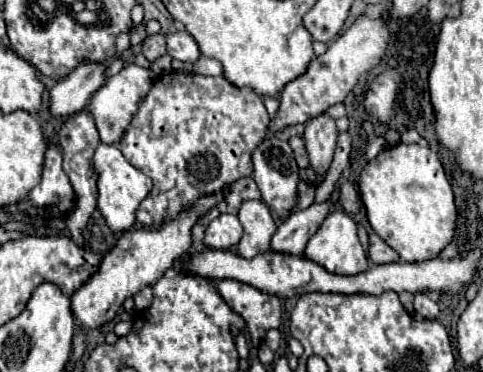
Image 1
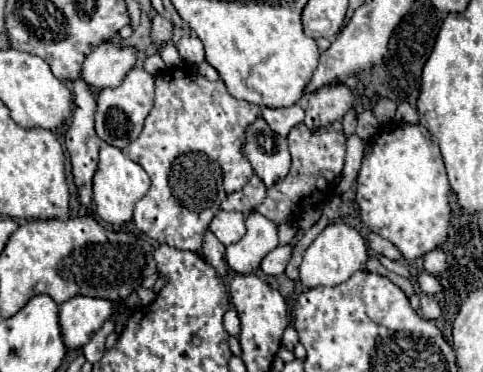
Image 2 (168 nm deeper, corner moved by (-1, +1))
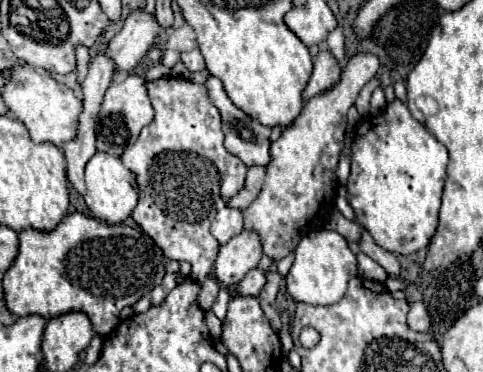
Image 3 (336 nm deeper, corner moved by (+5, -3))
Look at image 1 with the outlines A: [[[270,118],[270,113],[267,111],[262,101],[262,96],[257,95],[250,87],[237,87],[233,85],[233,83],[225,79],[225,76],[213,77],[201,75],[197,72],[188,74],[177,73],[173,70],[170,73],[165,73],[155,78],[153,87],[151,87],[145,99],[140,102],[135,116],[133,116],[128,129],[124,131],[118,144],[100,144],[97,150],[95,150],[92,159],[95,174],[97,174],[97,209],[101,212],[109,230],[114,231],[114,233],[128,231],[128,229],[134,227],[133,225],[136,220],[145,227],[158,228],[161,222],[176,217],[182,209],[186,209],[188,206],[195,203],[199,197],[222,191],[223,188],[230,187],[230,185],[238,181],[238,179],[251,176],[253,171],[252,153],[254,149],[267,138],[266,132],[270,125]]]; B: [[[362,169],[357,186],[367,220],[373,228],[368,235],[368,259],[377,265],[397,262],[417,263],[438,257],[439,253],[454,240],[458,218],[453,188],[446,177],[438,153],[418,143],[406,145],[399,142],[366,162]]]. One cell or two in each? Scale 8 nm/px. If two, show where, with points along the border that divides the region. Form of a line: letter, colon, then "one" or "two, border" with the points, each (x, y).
A: two, border (117, 145), (120, 152), (151, 180), (152, 187), (138, 204), (135, 212), (136, 219)
B: two, border (371, 230), (374, 230), (395, 251), (400, 261)

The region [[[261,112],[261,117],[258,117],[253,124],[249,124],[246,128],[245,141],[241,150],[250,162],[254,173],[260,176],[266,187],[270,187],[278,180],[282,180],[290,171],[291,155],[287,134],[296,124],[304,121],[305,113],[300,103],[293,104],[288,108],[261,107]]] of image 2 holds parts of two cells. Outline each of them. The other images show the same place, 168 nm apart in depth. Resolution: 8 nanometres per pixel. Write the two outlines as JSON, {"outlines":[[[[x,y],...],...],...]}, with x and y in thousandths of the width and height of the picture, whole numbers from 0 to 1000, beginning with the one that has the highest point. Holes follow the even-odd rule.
{"outlines":[[[[615,277],[596,290],[551,290],[540,288],[540,315],[551,323],[559,347],[580,366],[594,368],[600,349],[619,328],[629,325],[631,304],[625,280]]],[[[534,315],[509,344],[499,403],[551,503],[584,484],[600,460],[602,417],[594,368],[565,355],[545,315]]]]}

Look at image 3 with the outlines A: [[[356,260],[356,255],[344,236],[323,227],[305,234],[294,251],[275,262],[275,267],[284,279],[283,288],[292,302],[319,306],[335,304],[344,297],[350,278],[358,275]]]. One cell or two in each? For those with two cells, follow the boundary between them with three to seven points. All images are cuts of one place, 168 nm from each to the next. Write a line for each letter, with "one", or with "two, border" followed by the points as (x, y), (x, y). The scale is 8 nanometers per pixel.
A: two, border (293, 251), (295, 256), (284, 279)

